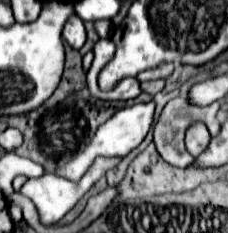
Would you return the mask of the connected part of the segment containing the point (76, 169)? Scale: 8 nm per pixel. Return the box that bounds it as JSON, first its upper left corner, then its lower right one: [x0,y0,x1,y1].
[58,101,154,181]

